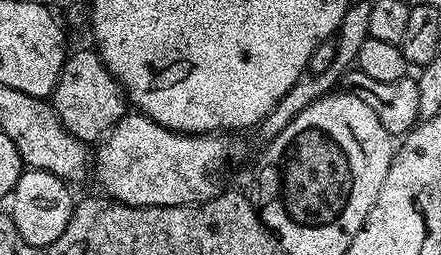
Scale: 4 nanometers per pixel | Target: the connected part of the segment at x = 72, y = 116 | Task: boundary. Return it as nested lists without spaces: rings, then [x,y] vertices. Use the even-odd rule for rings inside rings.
[[[97,51],[69,53],[66,64],[58,79],[58,85],[52,93],[54,113],[60,118],[62,125],[77,140],[98,142],[128,112],[128,101],[118,78],[102,64]]]

